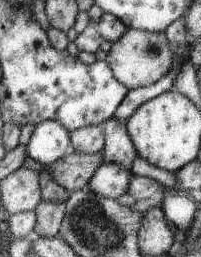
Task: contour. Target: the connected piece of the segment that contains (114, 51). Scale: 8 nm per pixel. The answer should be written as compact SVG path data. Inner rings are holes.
M127 28L127 32L112 43L111 50L107 54L106 62L112 68L116 79L124 84L129 91L135 88L152 86L159 78L164 78L165 74L172 70L175 55L169 43L168 36L164 32L152 32Z

